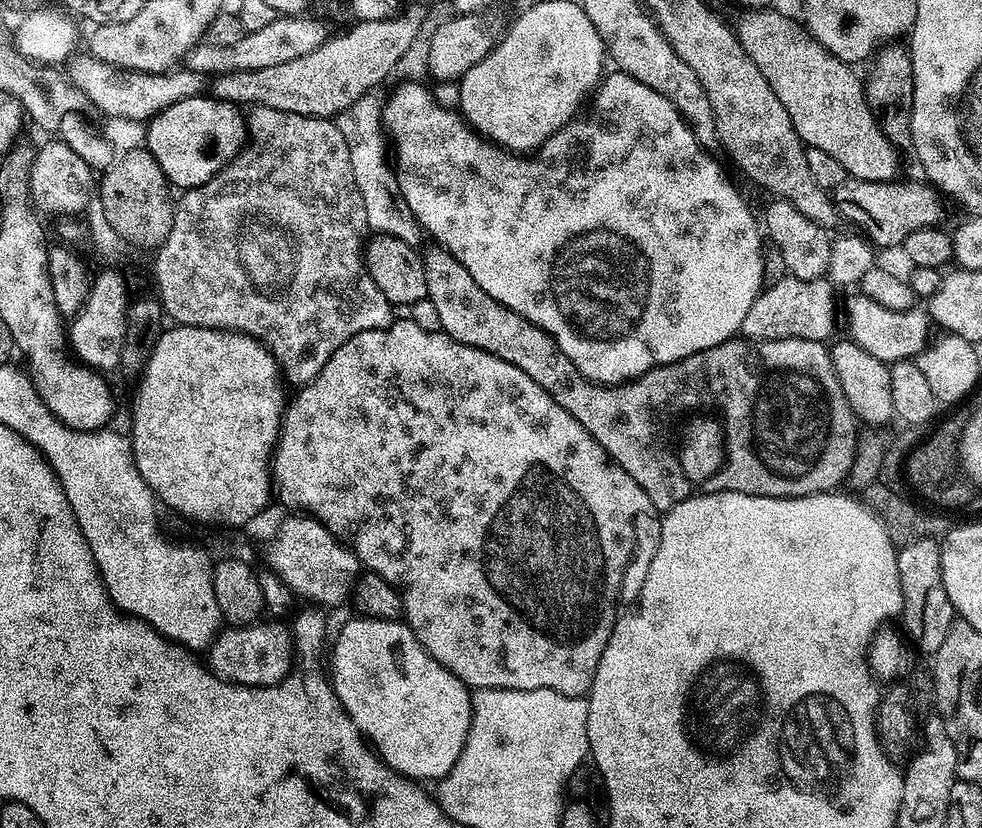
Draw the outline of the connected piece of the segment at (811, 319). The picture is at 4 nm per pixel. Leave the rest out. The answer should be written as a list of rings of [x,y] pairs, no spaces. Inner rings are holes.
[[[786,275],[777,285],[761,291],[754,306],[750,306],[746,318],[742,318],[740,332],[753,342],[786,338],[831,341],[837,335],[835,291],[837,289],[827,278],[803,280],[797,276]]]

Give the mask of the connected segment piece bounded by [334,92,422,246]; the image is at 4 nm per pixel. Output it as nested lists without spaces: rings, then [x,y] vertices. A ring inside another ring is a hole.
[[[374,92],[364,94],[350,107],[339,112],[334,122],[350,148],[351,168],[354,170],[355,185],[358,186],[359,194],[362,196],[362,204],[365,207],[369,229],[373,233],[396,237],[400,241],[405,241],[407,244],[414,246],[418,244],[417,241],[420,236],[422,237],[422,230],[413,218],[410,209],[400,205],[395,169],[389,163],[386,165],[386,142],[388,143],[388,136],[384,129],[384,102],[382,98],[380,100],[376,95],[378,94]]]

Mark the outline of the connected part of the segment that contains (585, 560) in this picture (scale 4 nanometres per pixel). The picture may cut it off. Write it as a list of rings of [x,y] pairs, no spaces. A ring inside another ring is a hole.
[[[409,318],[393,319],[391,326],[382,330],[366,330],[354,334],[354,338],[342,342],[342,346],[338,346],[338,350],[334,350],[334,354],[330,354],[330,362],[326,362],[326,366],[322,366],[322,370],[318,370],[318,374],[312,381],[303,385],[297,392],[300,393],[293,400],[291,397],[287,401],[284,421],[280,424],[280,438],[276,442],[276,451],[272,458],[275,499],[277,501],[280,499],[288,507],[288,510],[307,514],[313,520],[318,521],[335,540],[339,540],[341,544],[351,548],[352,553],[360,559],[361,565],[367,571],[382,577],[391,588],[395,588],[400,597],[403,623],[408,625],[408,629],[418,638],[421,646],[442,667],[450,670],[450,674],[454,674],[460,681],[467,684],[469,689],[542,690],[545,688],[567,696],[587,697],[588,691],[592,688],[596,667],[602,658],[602,650],[606,650],[606,642],[610,642],[610,634],[616,625],[618,615],[616,599],[620,596],[620,587],[624,584],[628,563],[632,560],[632,547],[636,544],[636,528],[632,523],[644,511],[649,511],[650,505],[646,498],[646,490],[642,490],[642,486],[638,486],[638,482],[634,482],[634,478],[630,478],[630,474],[626,474],[626,470],[622,470],[622,466],[613,464],[611,458],[606,454],[606,450],[602,450],[600,443],[584,429],[582,422],[570,418],[570,414],[566,414],[566,410],[562,410],[562,406],[558,406],[558,402],[554,402],[554,398],[550,398],[550,394],[546,394],[546,390],[542,390],[542,386],[538,386],[538,382],[534,382],[534,378],[522,374],[522,370],[518,370],[518,366],[510,366],[510,362],[502,362],[502,358],[494,358],[494,354],[486,354],[486,350],[478,350],[474,346],[460,344],[454,338],[446,335],[443,330],[438,332],[422,330]]]

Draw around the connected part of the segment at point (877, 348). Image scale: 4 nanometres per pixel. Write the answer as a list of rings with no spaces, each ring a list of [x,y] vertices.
[[[857,294],[848,300],[848,328],[852,331],[849,332],[850,339],[855,344],[862,346],[866,354],[874,354],[874,358],[885,362],[915,358],[930,344],[930,317],[923,307],[913,306],[899,312],[890,310],[863,294]]]

